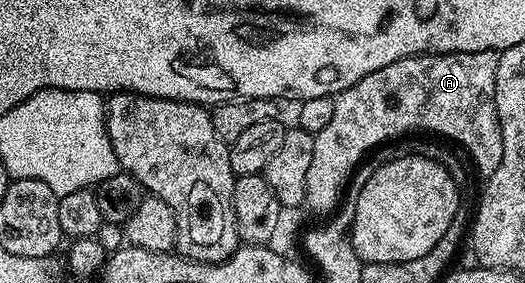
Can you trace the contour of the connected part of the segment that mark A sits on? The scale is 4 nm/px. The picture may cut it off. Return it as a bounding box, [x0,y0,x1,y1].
[306,52,504,213]

